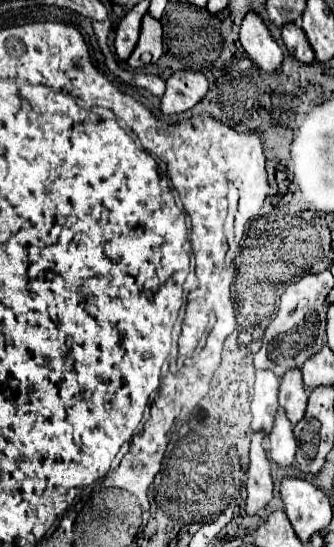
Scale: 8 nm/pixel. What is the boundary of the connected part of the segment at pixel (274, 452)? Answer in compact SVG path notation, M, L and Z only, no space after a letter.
M278 410L274 430L268 438L268 454L270 460L276 462L282 468L290 468L294 464L294 452L296 452L296 440L292 438L292 424L288 418L284 418L284 410Z

